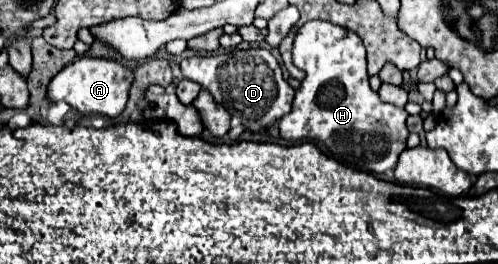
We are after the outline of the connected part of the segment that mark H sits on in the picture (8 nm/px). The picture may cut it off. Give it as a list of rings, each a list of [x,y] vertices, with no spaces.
[[[310,20],[304,26],[300,26],[296,32],[292,58],[294,64],[306,72],[306,78],[296,90],[292,112],[280,118],[280,136],[284,140],[294,140],[294,142],[314,140],[318,146],[324,148],[326,154],[330,154],[332,158],[336,158],[338,162],[350,168],[358,168],[374,174],[382,174],[394,168],[400,152],[406,148],[406,138],[408,138],[406,118],[410,114],[404,108],[382,102],[378,92],[370,88],[368,72],[366,72],[366,48],[360,36],[332,22]]]

